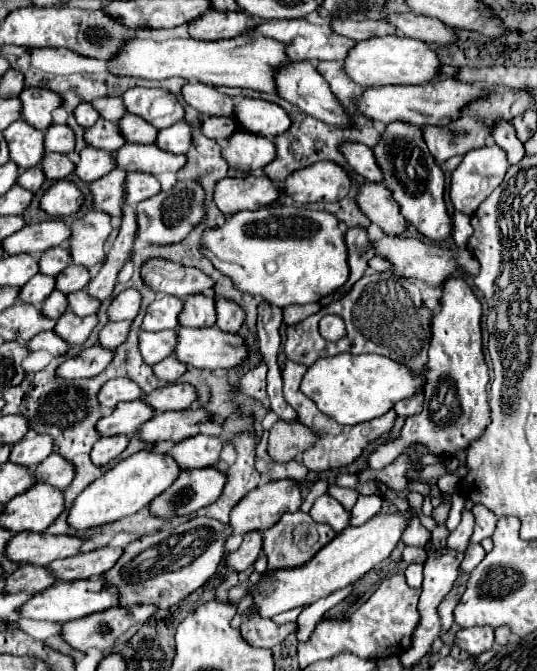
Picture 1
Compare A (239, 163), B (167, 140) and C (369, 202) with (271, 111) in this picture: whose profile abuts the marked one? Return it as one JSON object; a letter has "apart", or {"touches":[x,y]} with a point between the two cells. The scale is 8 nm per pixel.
{"A":{"touches":[256,133]},"B":"apart","C":"apart"}

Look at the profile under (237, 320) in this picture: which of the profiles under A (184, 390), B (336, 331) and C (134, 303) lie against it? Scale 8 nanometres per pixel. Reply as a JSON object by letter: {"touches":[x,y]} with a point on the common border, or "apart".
{"A":"apart","B":"apart","C":"apart"}

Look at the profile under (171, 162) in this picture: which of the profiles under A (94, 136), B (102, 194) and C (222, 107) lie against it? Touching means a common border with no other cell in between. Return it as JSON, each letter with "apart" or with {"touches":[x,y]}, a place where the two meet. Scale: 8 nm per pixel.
{"A":{"touches":[120,147]},"B":{"touches":[121,168]},"C":"apart"}

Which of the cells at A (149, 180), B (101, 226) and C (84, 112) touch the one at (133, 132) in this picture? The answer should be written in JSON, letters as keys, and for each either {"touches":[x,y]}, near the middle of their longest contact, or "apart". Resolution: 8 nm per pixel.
{"A":"apart","B":"apart","C":"apart"}

